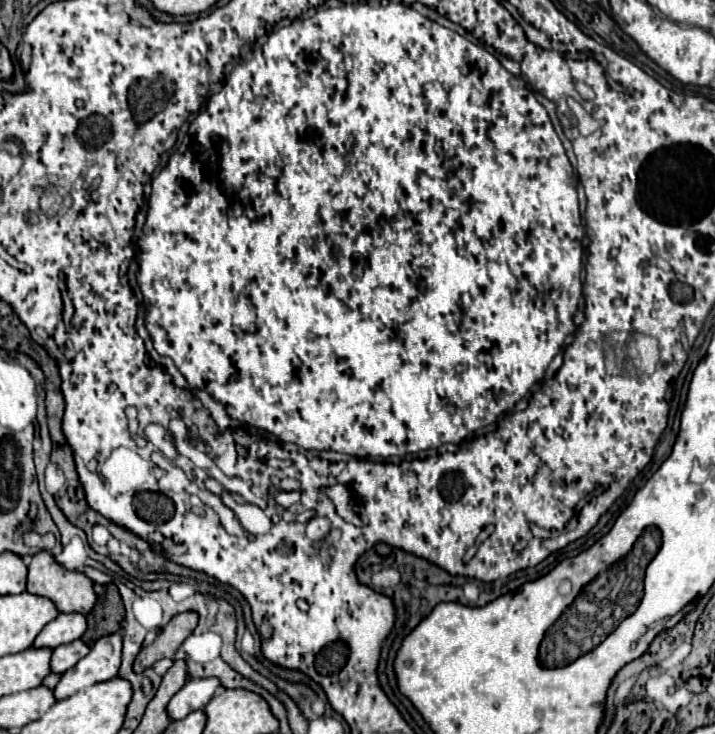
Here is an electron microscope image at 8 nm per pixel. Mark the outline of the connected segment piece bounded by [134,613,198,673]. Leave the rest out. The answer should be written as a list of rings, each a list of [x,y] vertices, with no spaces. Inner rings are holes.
[[[196,613],[176,615],[166,627],[162,627],[162,631],[154,639],[154,643],[144,647],[138,653],[138,657],[134,661],[134,671],[142,673],[144,669],[152,667],[152,663],[156,663],[156,661],[160,661],[164,657],[174,657],[174,653],[184,643],[184,639],[194,631],[196,623],[198,623]]]

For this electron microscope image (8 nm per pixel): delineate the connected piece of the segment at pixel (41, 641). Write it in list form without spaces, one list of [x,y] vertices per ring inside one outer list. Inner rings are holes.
[[[60,613],[56,619],[52,619],[34,639],[32,647],[50,647],[56,649],[58,645],[72,643],[82,637],[86,631],[86,619],[80,613]]]

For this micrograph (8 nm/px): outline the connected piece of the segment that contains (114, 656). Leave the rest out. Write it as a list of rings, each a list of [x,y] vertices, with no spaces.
[[[112,633],[100,637],[92,645],[90,653],[84,659],[80,659],[78,665],[74,665],[74,669],[68,669],[60,677],[58,685],[52,689],[54,697],[58,701],[68,699],[94,683],[102,683],[116,677],[120,669],[120,657],[122,657],[122,635]]]

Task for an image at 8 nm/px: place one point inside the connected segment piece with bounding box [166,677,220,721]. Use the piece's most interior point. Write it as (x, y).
(194, 695)

